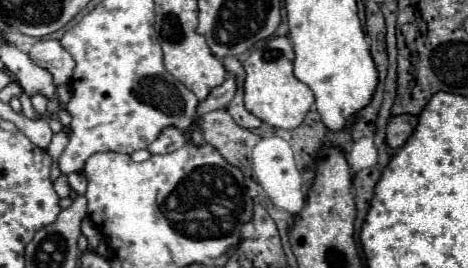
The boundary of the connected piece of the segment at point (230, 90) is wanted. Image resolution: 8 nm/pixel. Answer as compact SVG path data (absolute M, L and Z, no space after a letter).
M227 76L225 82L221 86L215 86L211 92L209 92L209 98L201 100L197 104L197 116L209 112L209 110L217 110L217 108L225 108L231 100L233 100L233 94L235 94L235 78L233 76Z

